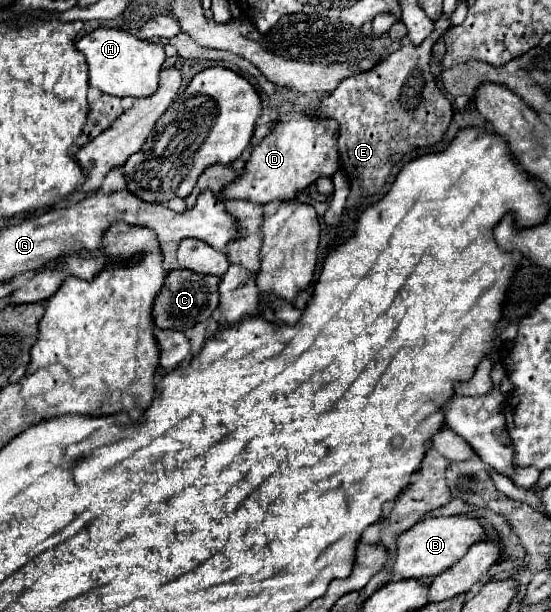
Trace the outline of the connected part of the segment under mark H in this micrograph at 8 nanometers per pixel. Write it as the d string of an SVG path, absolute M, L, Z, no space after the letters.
M97 29L77 41L77 49L87 57L89 85L115 97L151 97L159 87L159 71L165 61L161 43L135 39L127 29Z

